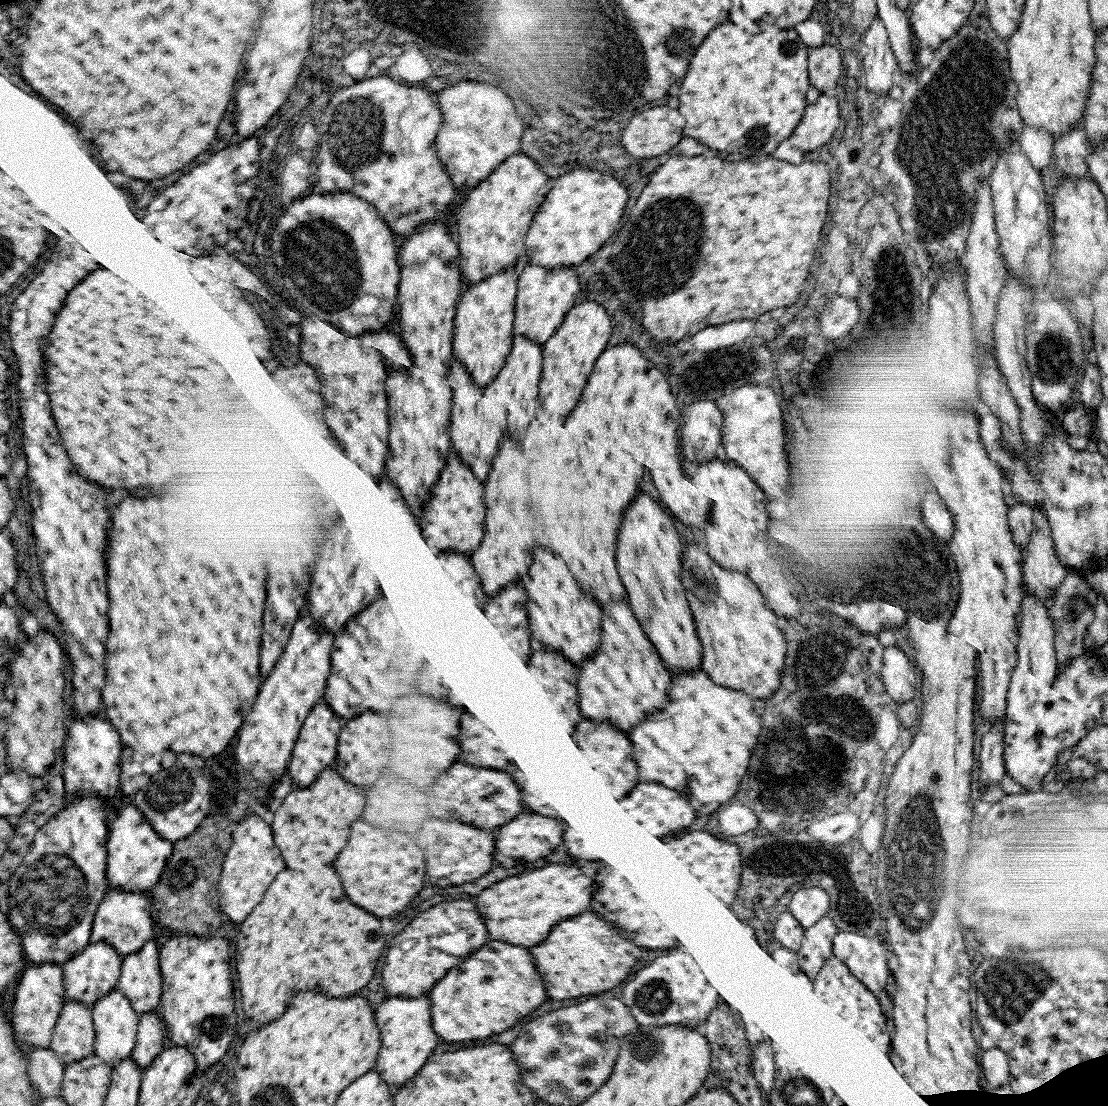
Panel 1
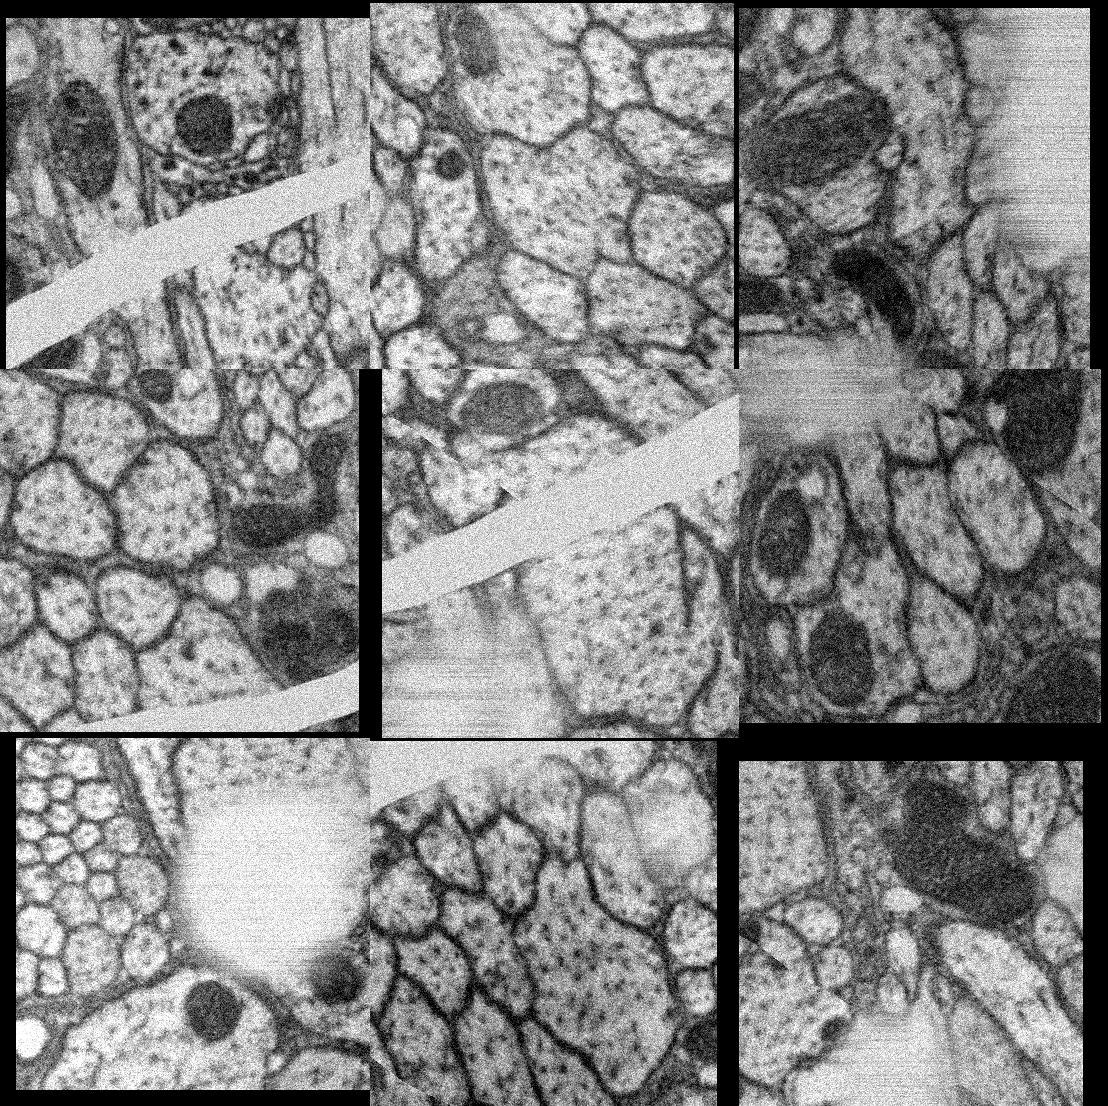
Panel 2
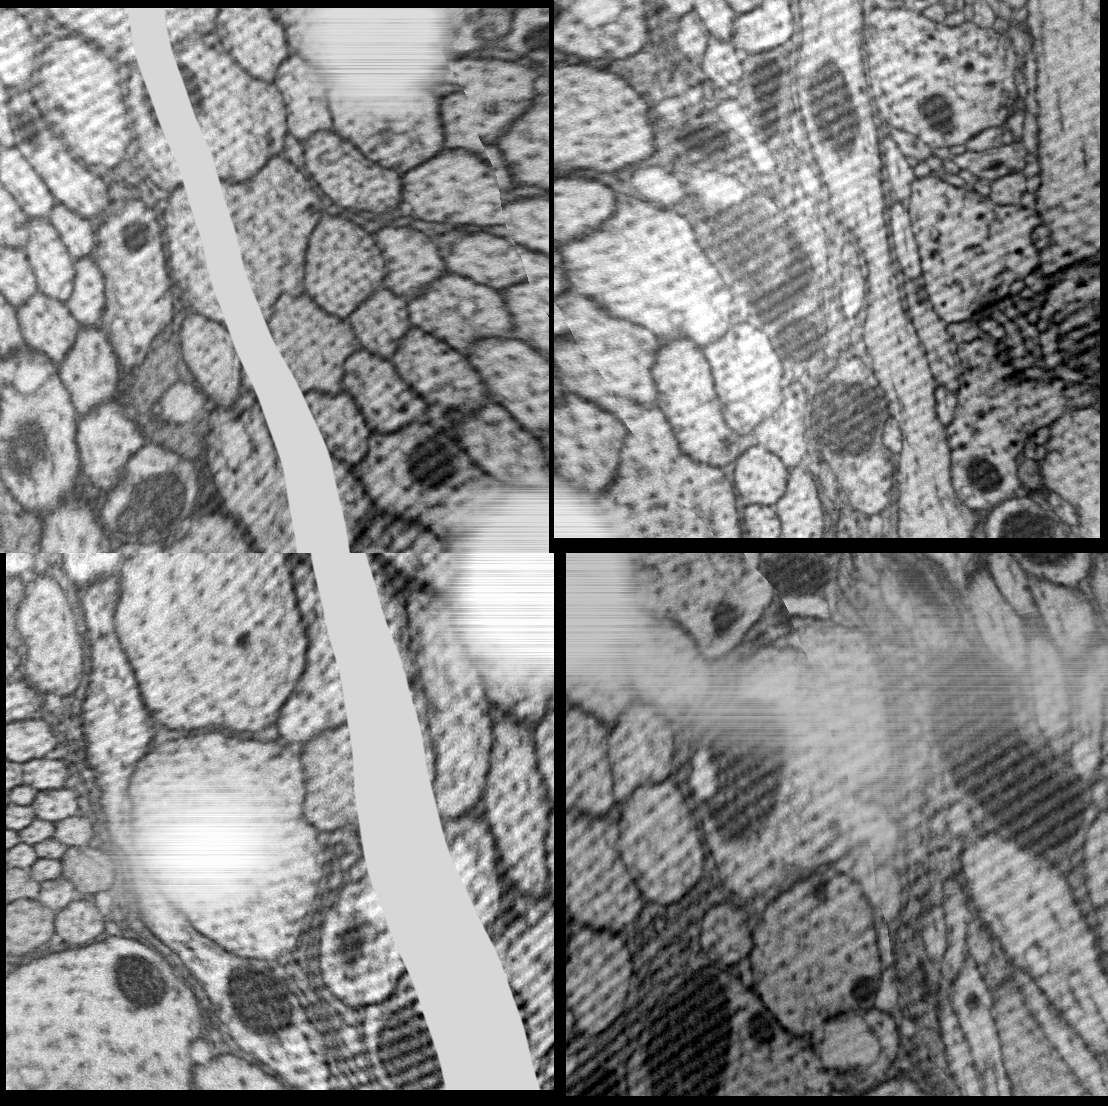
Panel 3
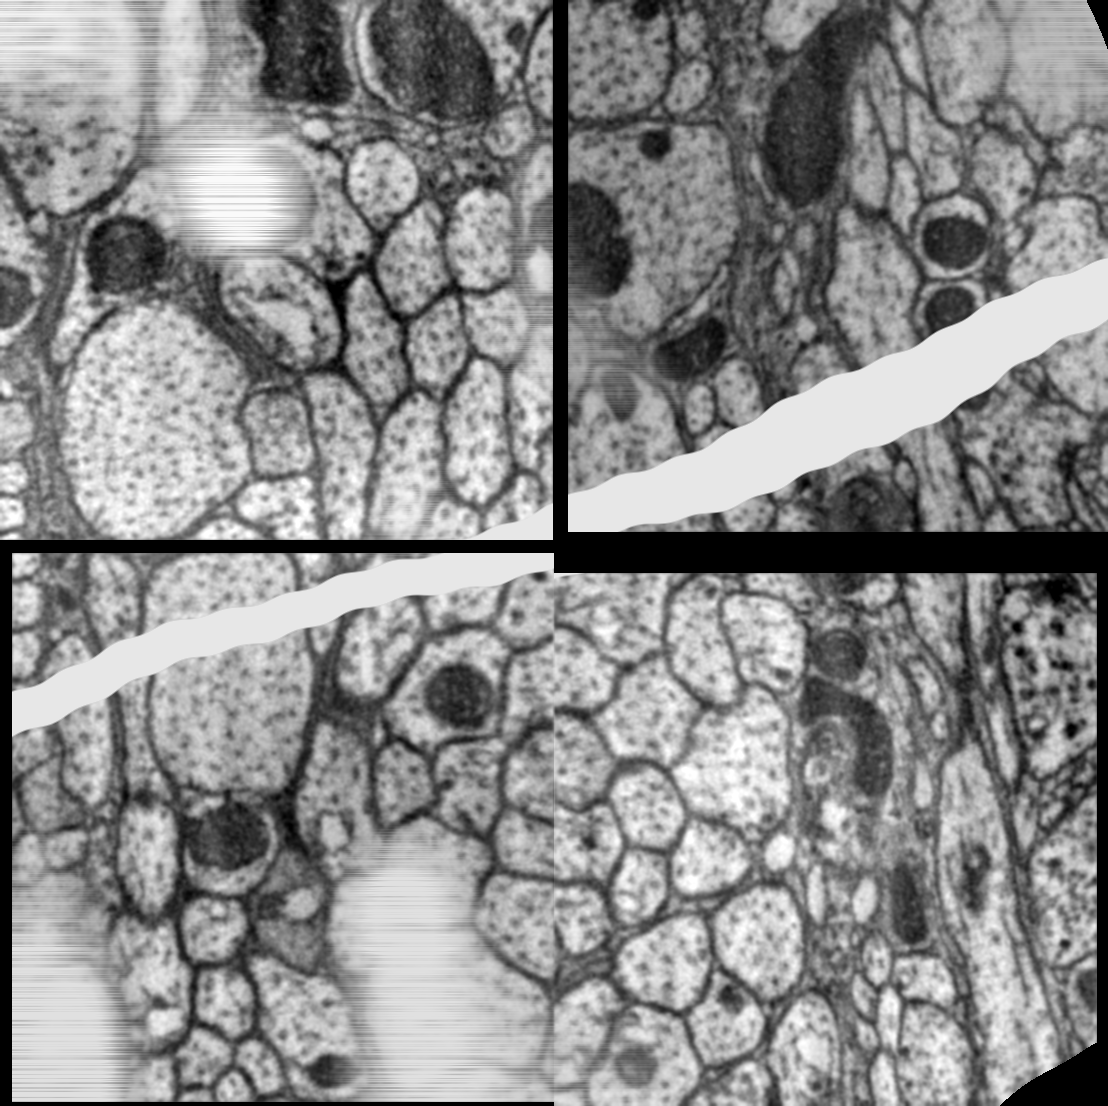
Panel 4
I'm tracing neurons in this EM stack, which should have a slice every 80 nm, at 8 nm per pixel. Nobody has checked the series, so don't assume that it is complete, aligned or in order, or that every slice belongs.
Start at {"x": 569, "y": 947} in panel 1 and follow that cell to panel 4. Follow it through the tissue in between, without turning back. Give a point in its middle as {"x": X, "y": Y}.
{"x": 719, "y": 1029}

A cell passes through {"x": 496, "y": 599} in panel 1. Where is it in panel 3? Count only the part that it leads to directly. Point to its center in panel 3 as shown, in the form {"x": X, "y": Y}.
{"x": 503, "y": 449}

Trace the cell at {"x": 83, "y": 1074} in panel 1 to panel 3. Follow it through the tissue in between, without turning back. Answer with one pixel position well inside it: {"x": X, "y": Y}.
{"x": 2, "y": 222}

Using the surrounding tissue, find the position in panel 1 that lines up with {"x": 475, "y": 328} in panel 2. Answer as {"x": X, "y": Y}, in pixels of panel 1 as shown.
{"x": 188, "y": 870}

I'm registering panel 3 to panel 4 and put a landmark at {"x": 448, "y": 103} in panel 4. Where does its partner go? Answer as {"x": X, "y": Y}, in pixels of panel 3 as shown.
{"x": 682, "y": 998}

